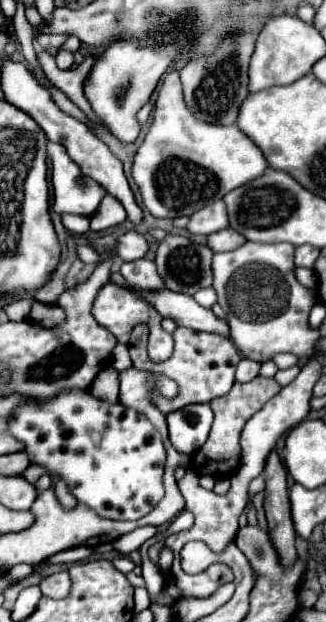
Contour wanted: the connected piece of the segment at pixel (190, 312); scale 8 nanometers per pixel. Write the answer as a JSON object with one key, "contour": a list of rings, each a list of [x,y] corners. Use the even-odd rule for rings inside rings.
{"contour":[[[140,291],[142,297],[152,303],[162,317],[174,319],[182,327],[190,327],[194,331],[208,331],[208,333],[218,333],[228,337],[230,327],[226,319],[218,319],[210,309],[198,305],[190,295],[180,295],[174,291],[154,291],[154,293],[144,293]]]}

